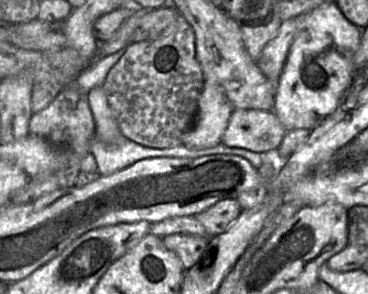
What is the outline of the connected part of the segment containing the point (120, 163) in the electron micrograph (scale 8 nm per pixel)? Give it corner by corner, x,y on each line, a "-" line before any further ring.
96,136
91,143
91,153
96,159
97,172
101,176
122,170
139,160
155,157
183,158
212,154
233,154
247,159
256,168
259,168
262,164
260,153
243,148
230,148
221,145
214,149
189,149
182,146
151,148
130,140
124,140
117,144
107,144
100,141

